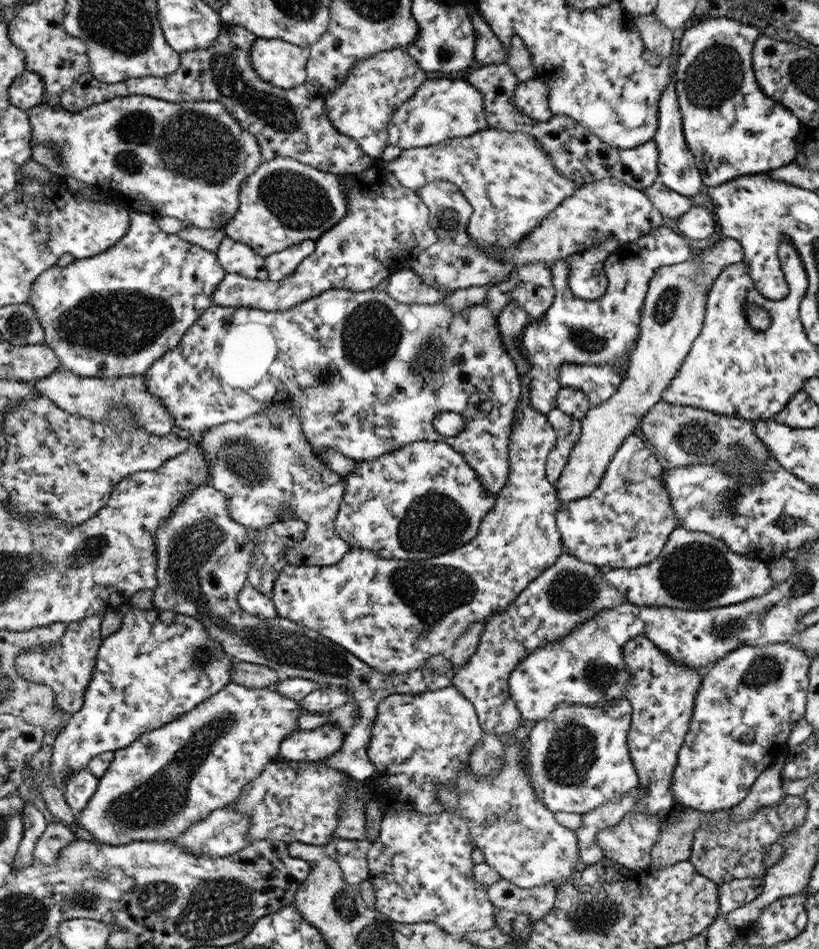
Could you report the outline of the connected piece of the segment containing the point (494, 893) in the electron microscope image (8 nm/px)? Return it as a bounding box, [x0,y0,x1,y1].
[488,877,557,924]

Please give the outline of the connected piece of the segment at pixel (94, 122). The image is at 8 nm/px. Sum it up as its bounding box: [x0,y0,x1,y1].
[27,95,264,230]

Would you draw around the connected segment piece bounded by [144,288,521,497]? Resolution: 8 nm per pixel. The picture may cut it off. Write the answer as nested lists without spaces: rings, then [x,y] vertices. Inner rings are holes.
[[[332,288],[288,310],[221,307],[214,304],[210,310],[203,312],[198,322],[183,336],[179,346],[167,352],[167,355],[159,359],[144,376],[147,378],[147,386],[151,393],[155,394],[161,400],[161,404],[164,404],[164,407],[172,413],[176,427],[193,434],[206,433],[210,428],[222,424],[247,420],[272,406],[286,405],[294,408],[295,416],[302,422],[302,430],[317,455],[328,448],[336,448],[336,452],[342,452],[344,456],[351,457],[357,462],[369,461],[380,458],[382,453],[404,447],[406,443],[420,440],[442,441],[460,453],[470,468],[476,471],[480,482],[484,484],[485,492],[492,497],[497,497],[508,480],[510,472],[508,445],[510,445],[511,427],[518,409],[518,400],[521,399],[521,379],[514,360],[502,345],[497,317],[492,315],[486,304],[474,304],[462,311],[452,311],[446,303],[402,304],[388,295],[386,290],[370,289],[354,292],[346,288]],[[442,412],[456,412],[465,421],[463,430],[457,436],[442,436],[434,429],[433,421]]]

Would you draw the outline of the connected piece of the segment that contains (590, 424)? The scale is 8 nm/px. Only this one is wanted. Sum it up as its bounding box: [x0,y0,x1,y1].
[555,237,744,507]

